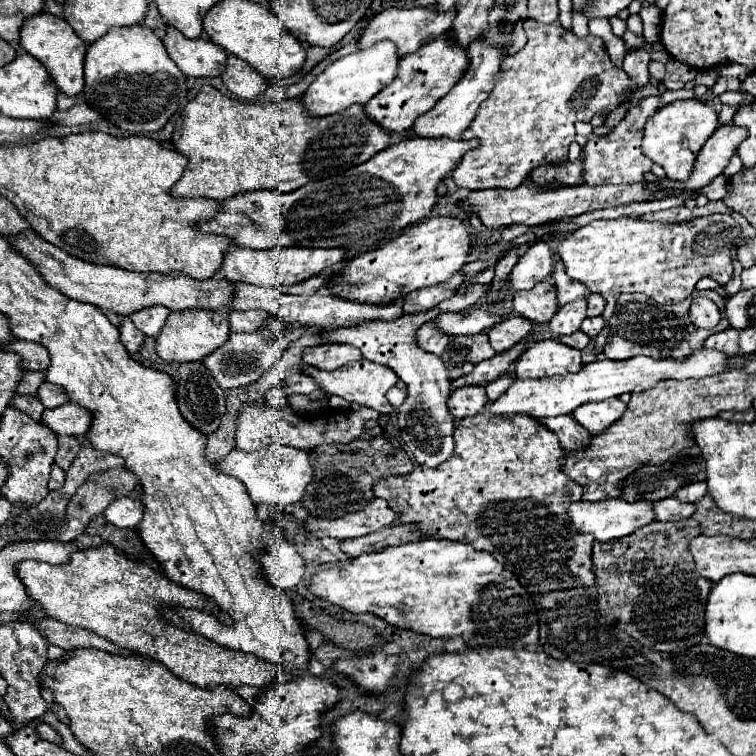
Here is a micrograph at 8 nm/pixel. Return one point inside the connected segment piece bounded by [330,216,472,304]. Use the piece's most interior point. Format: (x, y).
(428, 253)

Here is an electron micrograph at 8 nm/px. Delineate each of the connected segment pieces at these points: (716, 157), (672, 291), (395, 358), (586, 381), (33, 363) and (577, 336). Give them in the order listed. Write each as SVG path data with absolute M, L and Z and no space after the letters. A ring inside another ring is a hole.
M722 124L710 140L706 140L702 152L698 154L696 166L694 166L694 176L686 180L686 184L674 184L674 182L662 182L664 190L696 190L706 184L710 184L712 178L724 172L728 166L732 154L736 152L738 144L748 136L748 128L736 126L736 124Z
M710 214L680 224L648 222L642 218L628 216L618 220L594 220L578 228L576 232L568 234L568 238L564 238L558 244L556 252L560 260L566 264L566 272L570 278L584 282L590 292L596 292L606 300L604 318L608 320L622 292L642 292L658 304L674 304L688 298L702 276L710 276L718 284L726 284L732 276L732 260L740 236L742 236L742 226L730 214Z
M470 284L466 294L462 296L452 296L444 302L440 302L436 308L432 308L430 312L420 312L420 314L406 314L402 318L398 318L396 322L366 322L354 328L324 328L318 330L320 336L326 342L342 342L342 344L350 344L356 346L366 360L376 362L376 364L384 364L390 366L398 378L408 386L408 396L404 400L402 406L396 408L398 412L398 428L400 428L400 438L404 440L408 452L414 456L414 460L420 466L438 466L442 464L452 452L454 452L454 420L446 408L446 400L450 396L450 378L448 378L448 370L444 366L444 362L434 356L428 354L424 350L420 350L414 344L416 338L416 330L430 318L434 318L438 312L462 312L470 306L474 306L480 298L484 298L488 286L484 284Z
M698 350L692 356L688 356L684 362L678 360L654 360L646 356L634 356L630 360L614 362L604 360L598 356L598 360L586 364L576 374L564 374L564 376L546 376L538 380L516 380L512 386L494 402L488 402L484 412L490 412L498 418L510 420L514 416L534 416L534 418L550 418L558 414L572 414L578 406L586 402L598 402L612 396L620 396L624 392L634 392L636 388L652 388L658 380L664 378L704 378L714 372L722 372L726 368L728 356L714 350Z
M14 340L14 342L6 344L4 350L18 352L18 354L24 358L24 368L26 368L26 370L46 372L46 370L50 368L50 352L46 350L46 346L42 346L42 344L38 344L38 342Z
M578 330L578 332L570 334L570 336L562 336L562 338L560 338L560 342L562 342L562 344L566 344L566 346L570 346L570 348L584 350L584 348L588 346L590 338L588 338L588 336L586 336L582 330Z

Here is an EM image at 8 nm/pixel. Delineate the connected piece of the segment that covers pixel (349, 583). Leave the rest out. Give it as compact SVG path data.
M426 538L426 540L418 540L418 542L408 542L408 544L400 544L400 546L388 546L380 552L366 552L366 554L360 554L356 558L348 558L344 562L338 562L336 566L330 566L330 564L318 564L314 574L312 574L312 580L310 580L310 586L308 590L322 598L322 600L328 600L348 612L372 612L376 616L380 616L382 620L386 620L388 624L392 626L402 626L402 628L408 628L408 630L414 630L414 632L420 632L420 634L428 634L428 636L434 636L434 638L454 638L454 636L462 636L462 640L472 646L472 648L494 648L494 646L500 646L500 648L524 648L524 646L530 646L530 644L538 644L538 616L534 612L534 602L532 598L528 596L528 592L518 584L518 580L514 578L512 572L504 570L502 564L498 564L488 552L476 552L474 548L470 548L470 544L462 544L462 542L452 542L452 540L436 540L436 538Z

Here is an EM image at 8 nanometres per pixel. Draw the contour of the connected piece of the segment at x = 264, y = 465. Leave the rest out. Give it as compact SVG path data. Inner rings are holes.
M280 444L262 446L256 452L244 452L234 448L222 462L216 464L216 470L242 480L254 504L268 506L288 506L302 500L302 492L306 492L306 484L312 480L314 474L314 470L310 468L308 452Z

